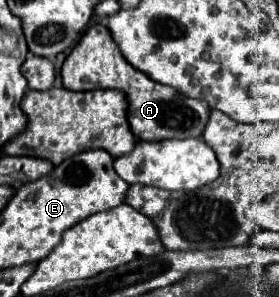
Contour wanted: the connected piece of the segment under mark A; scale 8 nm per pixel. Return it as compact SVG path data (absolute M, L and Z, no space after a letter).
M93 25L75 45L75 49L67 55L61 67L63 85L67 89L83 91L83 89L121 89L129 99L129 125L133 135L139 141L163 141L163 139L187 139L201 137L205 125L209 121L209 105L181 95L169 85L155 83L151 77L131 67L123 53L119 51L111 31L107 25Z

